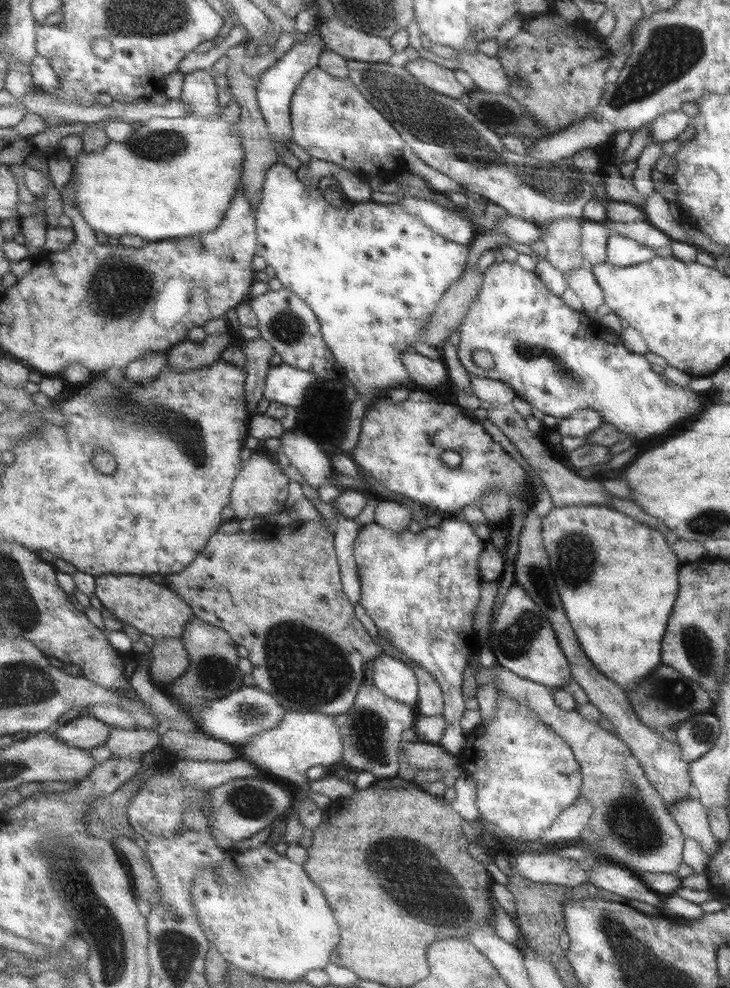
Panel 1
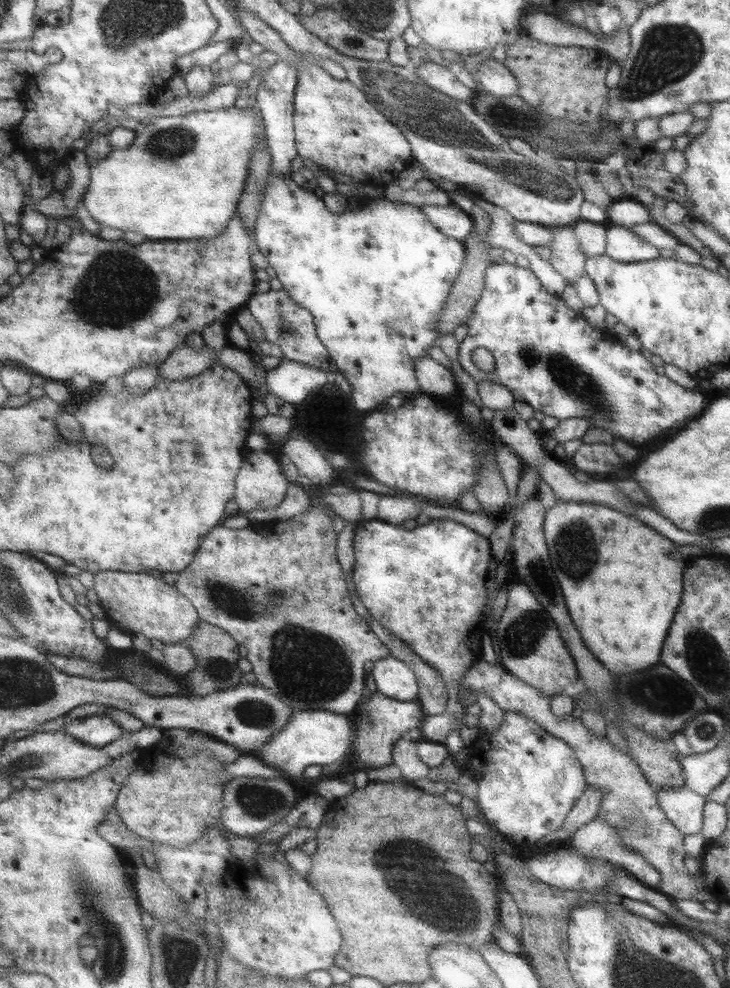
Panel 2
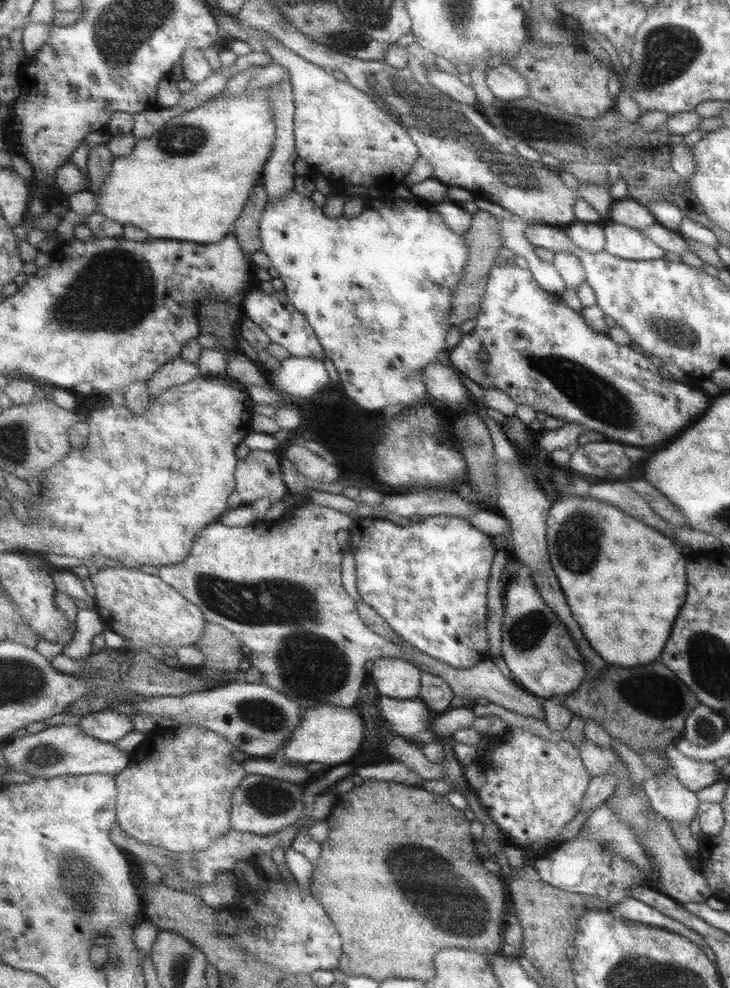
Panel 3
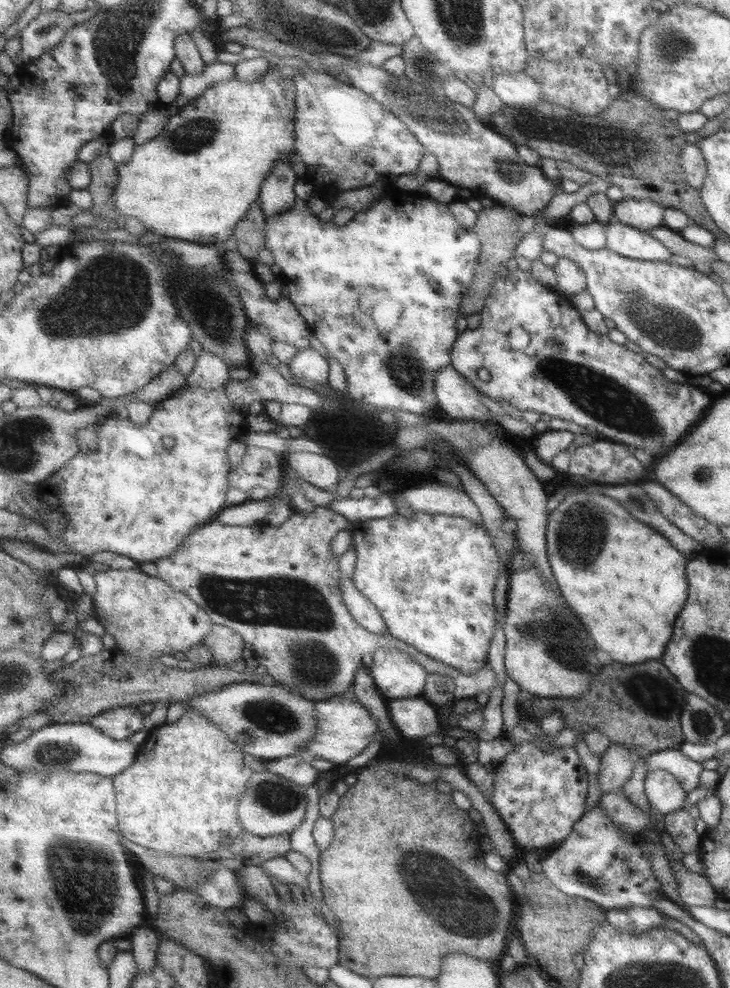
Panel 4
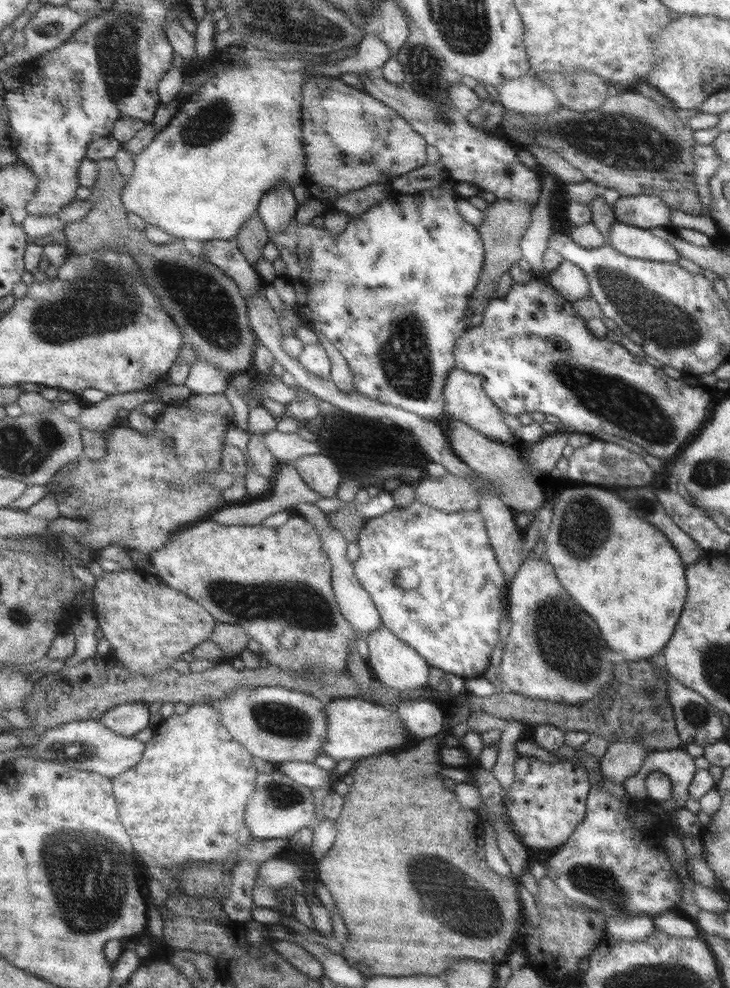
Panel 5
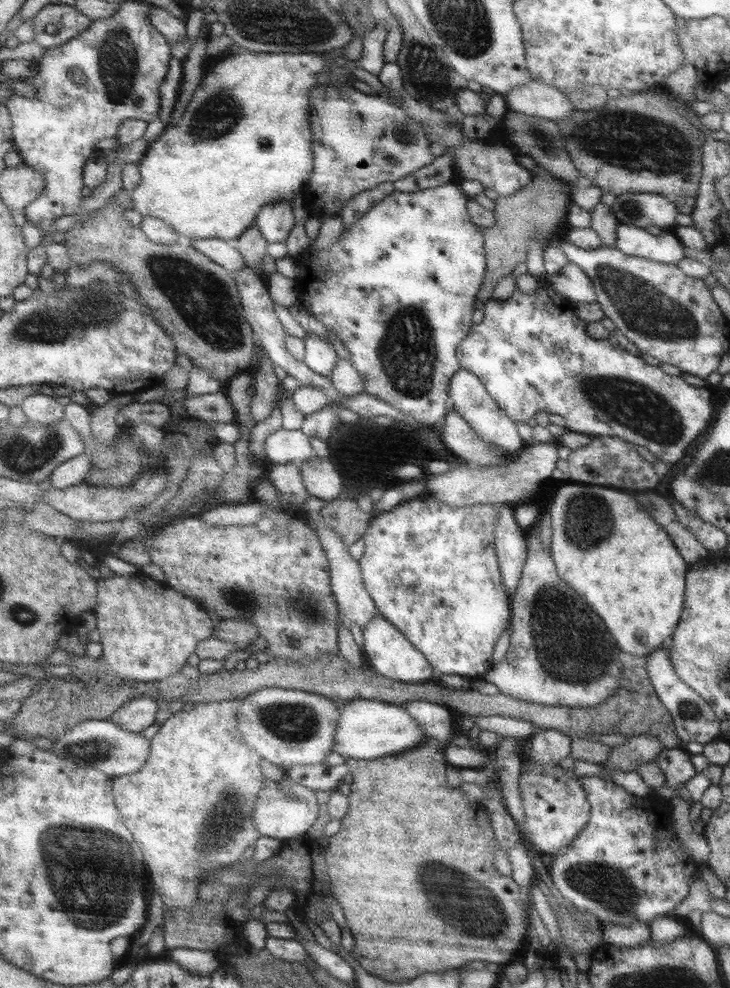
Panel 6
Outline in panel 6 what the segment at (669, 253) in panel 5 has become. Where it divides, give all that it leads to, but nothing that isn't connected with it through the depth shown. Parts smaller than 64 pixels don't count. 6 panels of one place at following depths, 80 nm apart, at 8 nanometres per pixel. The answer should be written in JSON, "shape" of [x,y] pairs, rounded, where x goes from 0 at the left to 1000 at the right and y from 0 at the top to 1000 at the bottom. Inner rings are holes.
{"shape":[[[848,226],[845,250],[860,259],[875,259],[905,267],[929,268],[936,260],[934,247],[921,233],[901,238],[863,227]]]}

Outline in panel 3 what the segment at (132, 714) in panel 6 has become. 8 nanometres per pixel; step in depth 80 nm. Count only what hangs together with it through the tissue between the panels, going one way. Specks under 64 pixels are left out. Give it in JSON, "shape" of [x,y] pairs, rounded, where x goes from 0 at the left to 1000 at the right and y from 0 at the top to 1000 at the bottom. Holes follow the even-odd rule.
{"shape":[[[151,718],[127,721],[116,725],[107,734],[119,742],[130,745],[129,747],[153,752],[173,748],[177,743],[188,739],[186,732],[178,724],[155,721]]]}

